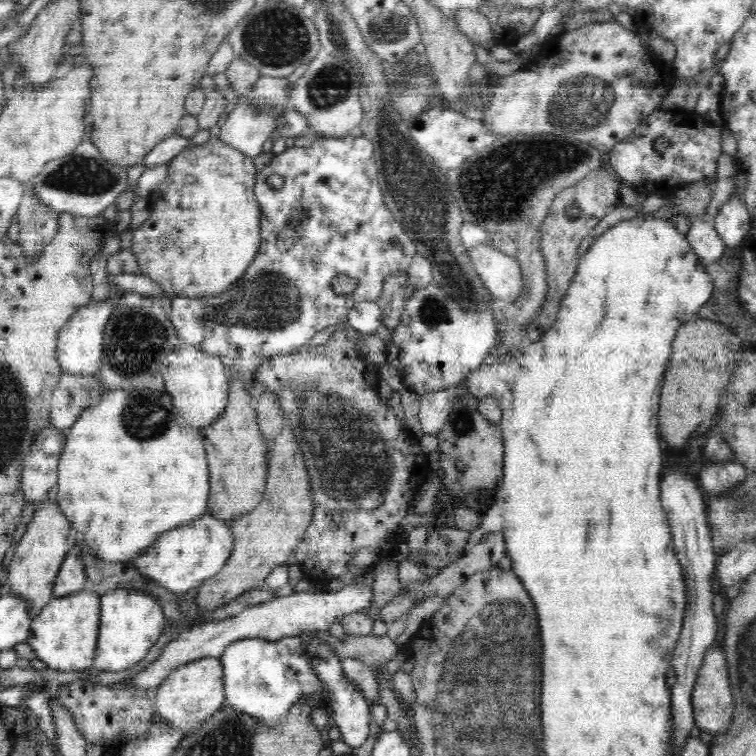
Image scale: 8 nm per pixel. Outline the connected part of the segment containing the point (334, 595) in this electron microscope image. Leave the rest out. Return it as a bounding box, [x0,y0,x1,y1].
[122,584,374,693]

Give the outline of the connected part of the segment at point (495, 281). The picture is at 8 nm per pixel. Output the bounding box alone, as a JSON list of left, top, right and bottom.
[468,244,524,305]

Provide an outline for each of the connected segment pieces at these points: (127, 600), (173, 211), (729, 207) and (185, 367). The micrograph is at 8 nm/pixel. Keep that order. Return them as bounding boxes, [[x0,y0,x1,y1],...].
[[93,589,166,671],[132,126,261,299],[712,192,752,249],[161,343,231,429]]

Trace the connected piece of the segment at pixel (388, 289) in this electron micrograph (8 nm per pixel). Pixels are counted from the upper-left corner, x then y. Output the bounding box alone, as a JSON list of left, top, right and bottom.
[376,271,408,329]

